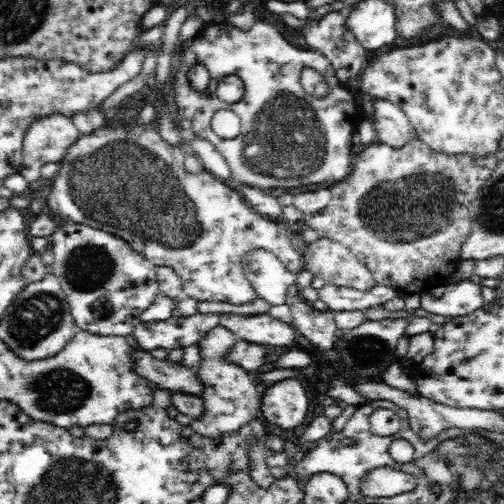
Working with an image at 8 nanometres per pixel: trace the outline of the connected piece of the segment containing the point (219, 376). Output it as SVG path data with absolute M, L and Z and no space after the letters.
M216 326L212 330L208 330L196 344L198 354L200 354L200 366L196 368L196 372L200 374L200 380L206 384L206 394L204 394L204 406L206 406L206 416L202 416L200 420L194 420L190 424L190 430L210 442L220 442L220 440L228 440L234 434L238 434L244 426L248 426L252 420L260 420L262 412L262 396L254 384L254 376L248 374L242 366L236 366L228 354L230 350L242 342L242 338L238 338L234 332L230 332L224 326Z

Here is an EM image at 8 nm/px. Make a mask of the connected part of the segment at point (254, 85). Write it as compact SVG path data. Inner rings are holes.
M258 20L246 32L228 24L204 26L204 30L186 46L186 56L182 58L182 64L176 68L174 78L172 78L172 94L174 94L174 106L176 106L176 122L180 122L182 118L190 118L198 140L208 140L214 144L214 148L224 156L226 164L232 170L230 184L242 182L242 184L256 186L262 190L296 188L296 186L320 184L320 182L338 184L338 182L344 182L354 170L350 140L358 132L358 124L364 120L364 110L358 104L358 98L346 86L340 86L336 82L336 70L332 68L326 56L320 56L320 52L308 52L308 50L290 46L282 38L282 34L278 34L278 30L266 22ZM194 66L204 66L208 70L210 86L206 90L194 90L190 86L188 72ZM306 74L324 78L330 88L328 96L324 98L308 96L302 86L302 78ZM226 76L238 76L240 80L244 80L244 96L240 98L240 102L228 104L216 96L216 82L220 82ZM216 110L236 112L242 122L242 134L236 138L220 138L218 134L214 134L210 124Z

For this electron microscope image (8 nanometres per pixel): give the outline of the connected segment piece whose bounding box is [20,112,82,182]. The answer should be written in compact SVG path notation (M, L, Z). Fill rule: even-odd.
M52 112L48 116L36 118L34 124L28 126L22 140L22 168L20 174L28 180L42 178L42 166L50 162L64 160L66 148L72 146L82 132L76 128L74 120Z

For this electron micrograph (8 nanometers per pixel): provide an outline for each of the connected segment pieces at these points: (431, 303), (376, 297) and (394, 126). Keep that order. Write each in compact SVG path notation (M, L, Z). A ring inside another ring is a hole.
M460 280L454 284L444 286L444 294L440 298L434 298L430 292L420 294L420 304L430 314L440 316L468 316L480 308L484 308L484 296L482 286L474 284L470 280Z
M326 284L316 290L318 300L322 300L330 314L332 312L352 312L352 310L366 310L374 304L384 304L396 296L402 296L400 290L388 288L388 286L374 286L370 292L360 292L352 288L342 288L334 284Z
M372 100L374 110L374 128L380 144L388 144L392 148L402 148L404 144L412 142L414 136L414 126L406 112L398 108L396 104L388 100Z

